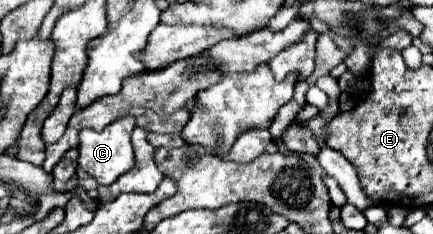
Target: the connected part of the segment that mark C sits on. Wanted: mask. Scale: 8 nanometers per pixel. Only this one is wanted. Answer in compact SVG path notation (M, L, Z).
M123 117L111 125L107 125L103 131L93 131L89 127L81 129L79 133L79 167L97 179L99 185L111 185L115 183L123 173L127 173L133 167L133 149L131 149L131 131L135 127L133 117Z

